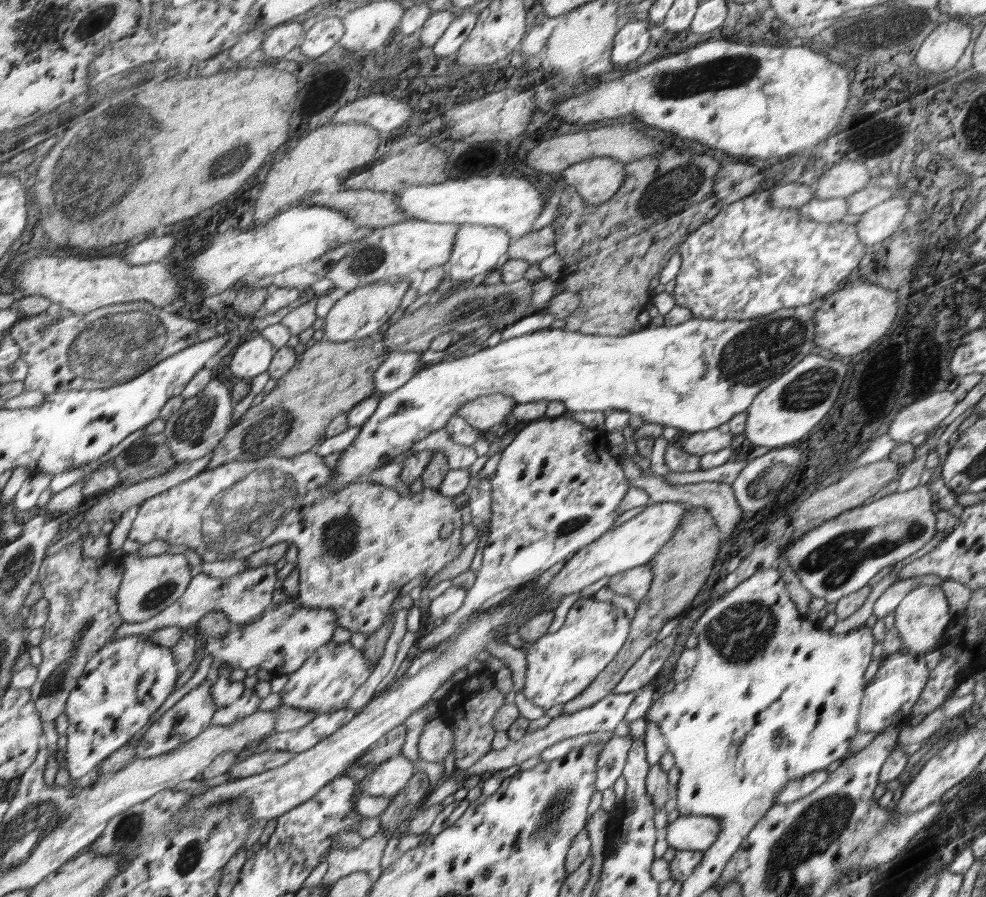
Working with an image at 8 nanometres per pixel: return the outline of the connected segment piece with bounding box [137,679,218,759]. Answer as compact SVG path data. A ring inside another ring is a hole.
M205 679L192 689L187 695L184 695L159 721L151 726L150 730L139 740L137 744L137 756L139 758L155 758L169 754L183 747L184 744L191 743L198 738L214 723L214 717L218 712L216 697L212 695L212 688L215 684Z

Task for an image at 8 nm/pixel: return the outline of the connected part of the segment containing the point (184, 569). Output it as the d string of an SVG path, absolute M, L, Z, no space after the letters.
M130 553L126 555L125 561L127 574L119 594L119 610L125 622L142 622L162 614L186 594L195 577L192 576L192 564L184 554L140 557L138 553Z

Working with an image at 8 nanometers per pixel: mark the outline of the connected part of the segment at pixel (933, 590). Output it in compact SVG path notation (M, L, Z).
M934 585L916 586L910 590L894 610L894 626L898 631L900 640L906 648L906 652L924 656L931 652L939 644L939 640L952 623L949 613L949 604L944 591Z

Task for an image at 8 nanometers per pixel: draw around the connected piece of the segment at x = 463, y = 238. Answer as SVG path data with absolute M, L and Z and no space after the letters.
M468 223L458 225L460 225L460 228L458 228L452 248L452 256L450 256L450 262L448 262L446 278L452 281L468 281L469 279L478 281L481 276L497 266L500 257L507 254L512 239L505 234L504 228Z

